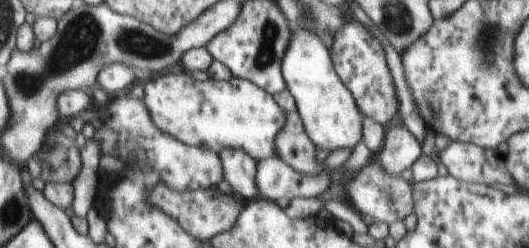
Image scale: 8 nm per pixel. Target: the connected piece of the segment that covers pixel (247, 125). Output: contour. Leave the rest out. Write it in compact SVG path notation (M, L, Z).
M184 69L171 70L143 83L138 89L146 107L152 113L154 123L160 131L171 135L180 143L189 146L202 146L218 153L220 149L240 149L246 151L256 162L268 157L276 158L276 145L274 137L284 127L284 113L267 91L256 87L245 79L230 77L227 80L215 80L208 77L204 81L194 80L191 74Z

